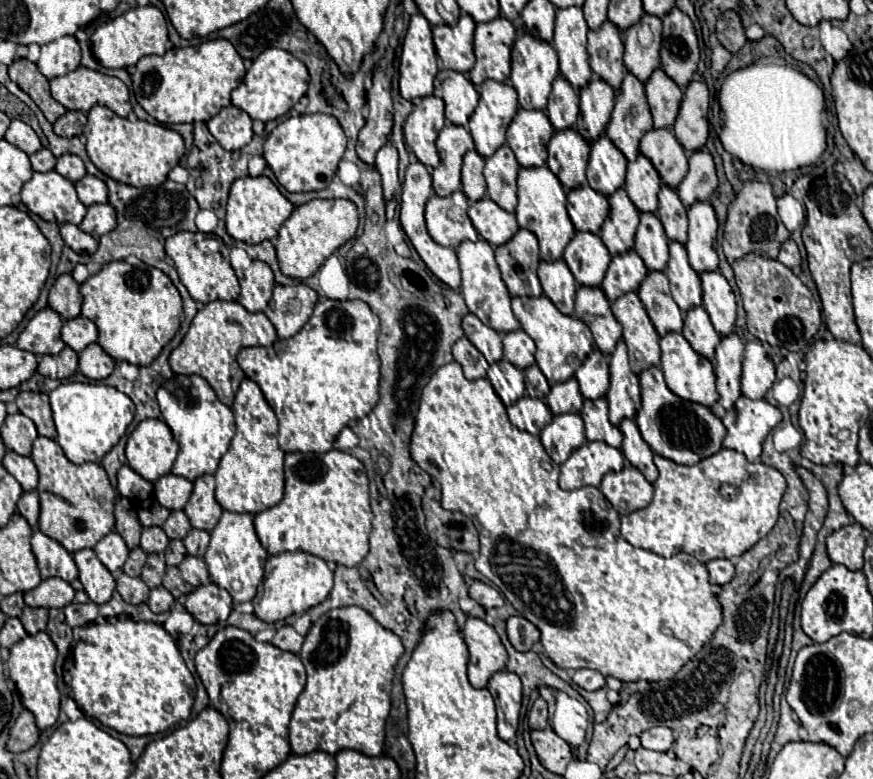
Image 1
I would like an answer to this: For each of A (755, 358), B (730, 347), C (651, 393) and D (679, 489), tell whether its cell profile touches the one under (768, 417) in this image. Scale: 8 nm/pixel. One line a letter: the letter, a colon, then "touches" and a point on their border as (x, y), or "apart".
A: touches (751, 398)
B: touches (735, 403)
C: touches (725, 429)
D: touches (741, 453)

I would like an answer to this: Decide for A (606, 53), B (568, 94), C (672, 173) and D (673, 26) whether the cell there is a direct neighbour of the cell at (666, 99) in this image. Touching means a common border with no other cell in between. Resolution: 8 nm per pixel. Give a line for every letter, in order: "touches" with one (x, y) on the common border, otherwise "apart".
A: apart
B: apart
C: touches (662, 127)
D: touches (671, 79)

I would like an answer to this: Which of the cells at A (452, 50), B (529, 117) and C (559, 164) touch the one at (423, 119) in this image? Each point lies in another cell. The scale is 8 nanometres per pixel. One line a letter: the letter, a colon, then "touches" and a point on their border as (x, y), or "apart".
A: apart
B: apart
C: apart

